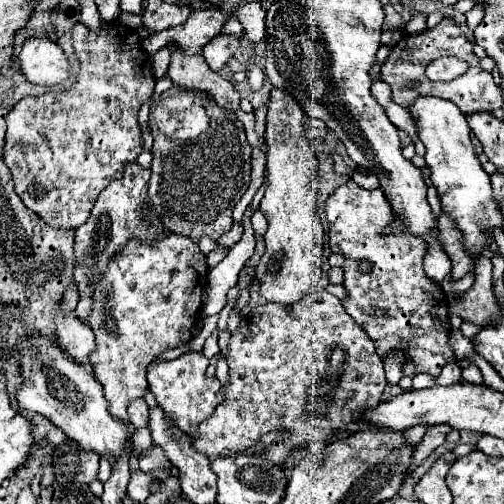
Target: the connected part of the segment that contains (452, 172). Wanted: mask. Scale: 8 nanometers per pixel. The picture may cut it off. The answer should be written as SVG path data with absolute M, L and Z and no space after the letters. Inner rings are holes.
M417 97L409 107L409 113L415 121L421 143L427 147L425 161L431 169L431 181L439 191L441 207L463 231L465 251L474 260L477 256L482 256L483 247L489 243L489 239L483 235L485 229L491 231L493 227L501 227L503 217L497 211L497 203L493 201L489 175L481 169L481 163L477 161L477 155L473 151L467 117L457 109L455 103L439 97Z

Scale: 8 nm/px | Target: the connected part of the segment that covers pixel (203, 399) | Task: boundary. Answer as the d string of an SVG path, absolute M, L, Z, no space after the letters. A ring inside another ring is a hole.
M185 353L173 361L151 363L147 369L149 389L155 395L159 407L167 411L173 417L175 425L187 435L195 435L199 423L207 419L217 407L217 403L221 401L223 385L217 379L205 377L207 365L209 365L209 359L203 357L203 353Z

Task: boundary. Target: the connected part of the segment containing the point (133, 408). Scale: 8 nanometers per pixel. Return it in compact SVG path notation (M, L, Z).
M133 399L127 407L129 411L129 423L139 429L139 427L147 427L147 421L149 421L149 409L145 405L143 399Z

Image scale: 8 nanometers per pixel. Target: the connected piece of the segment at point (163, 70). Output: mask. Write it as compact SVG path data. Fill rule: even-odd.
M163 47L159 49L153 57L151 57L151 67L153 67L153 77L155 79L161 79L167 75L167 67L169 67L169 49Z

